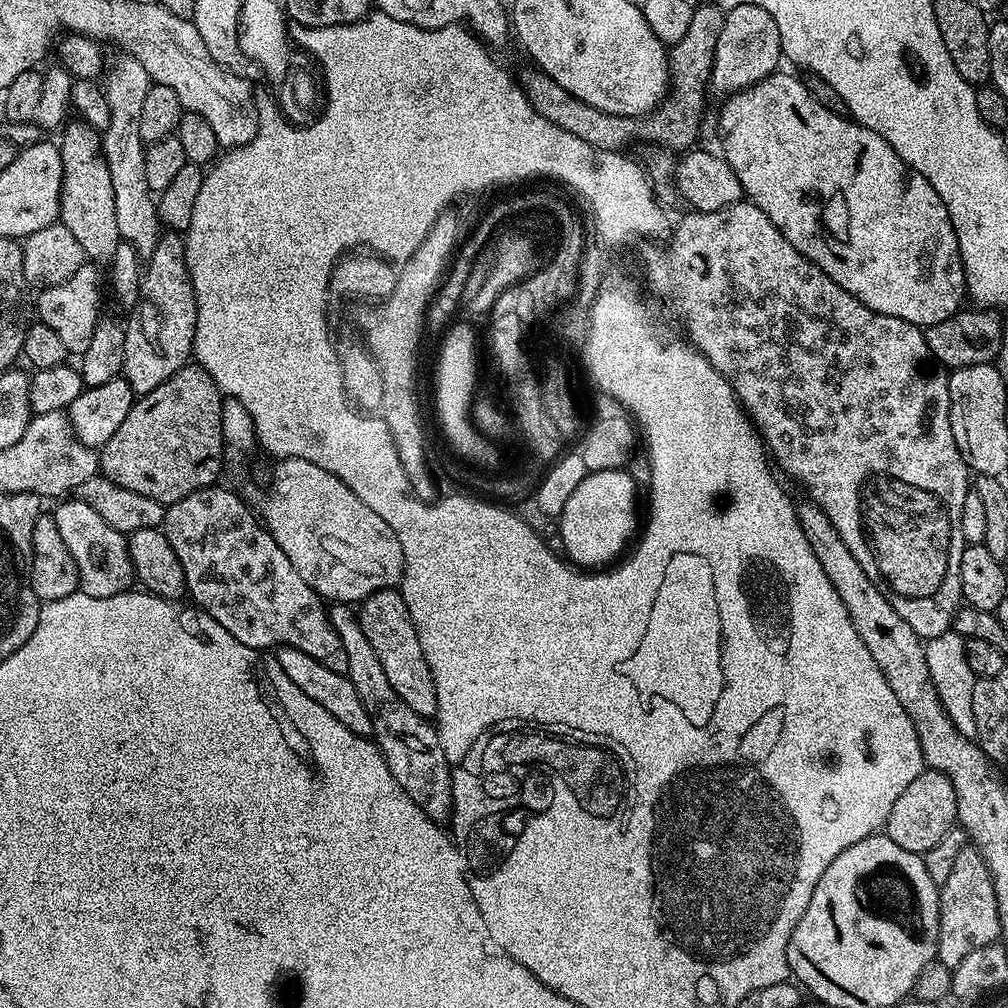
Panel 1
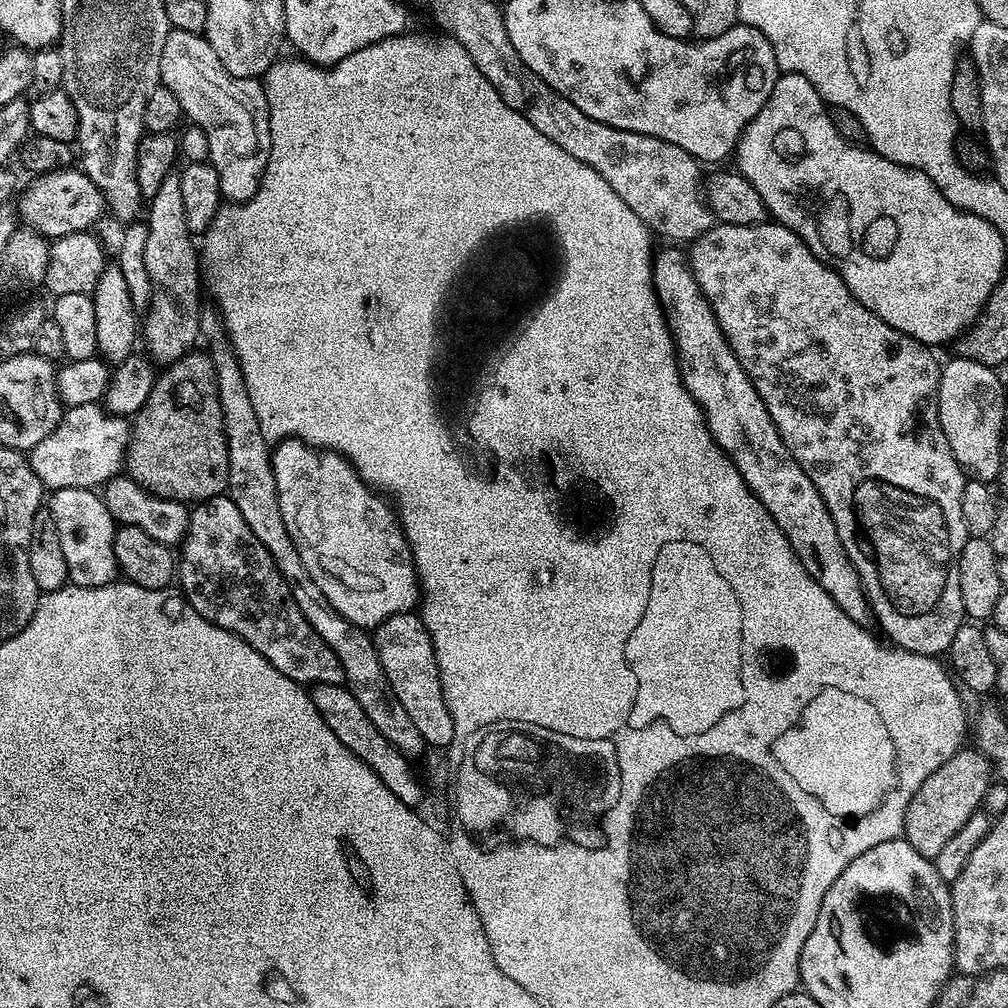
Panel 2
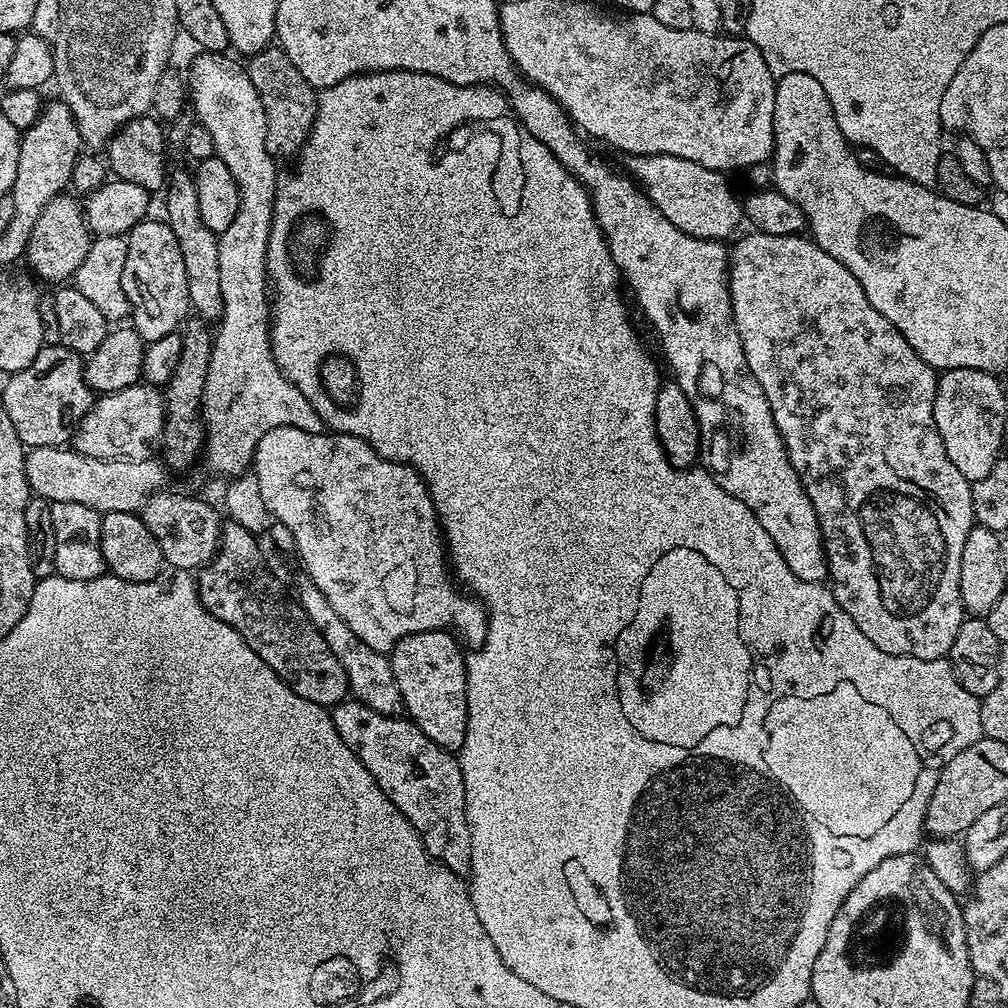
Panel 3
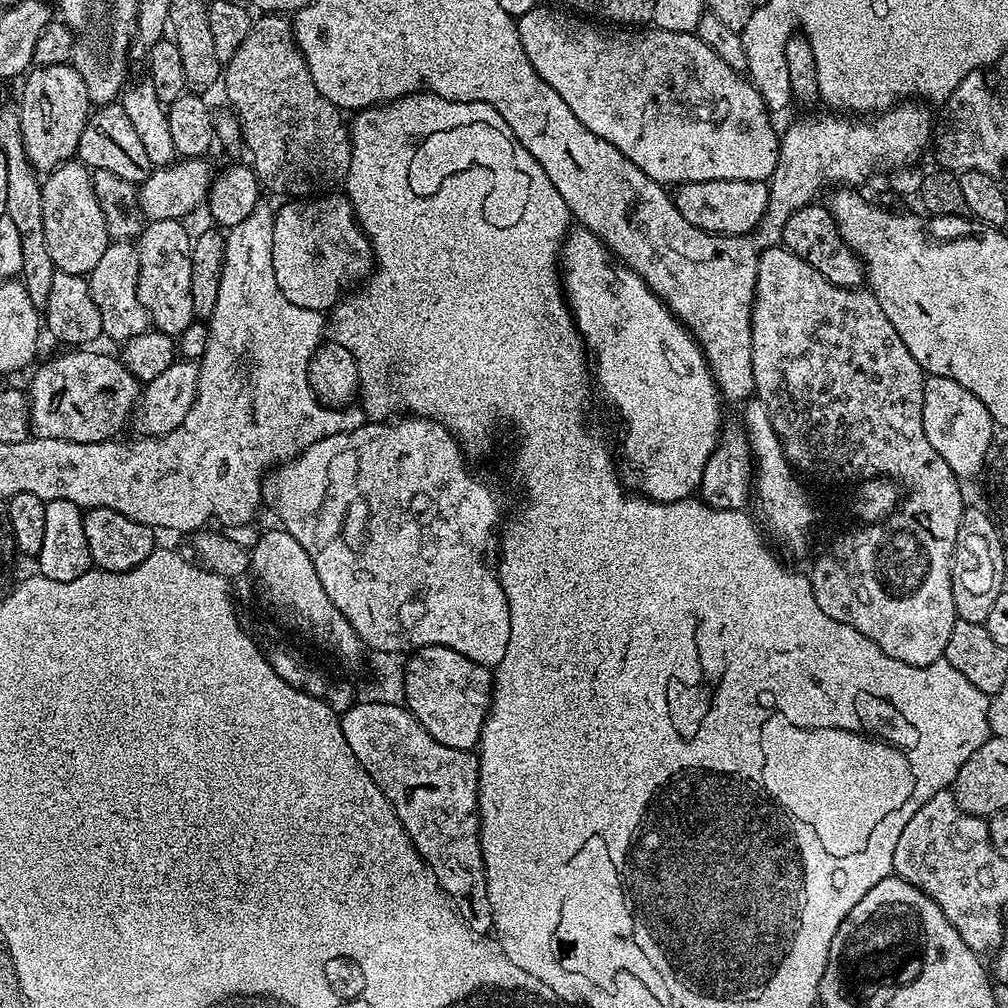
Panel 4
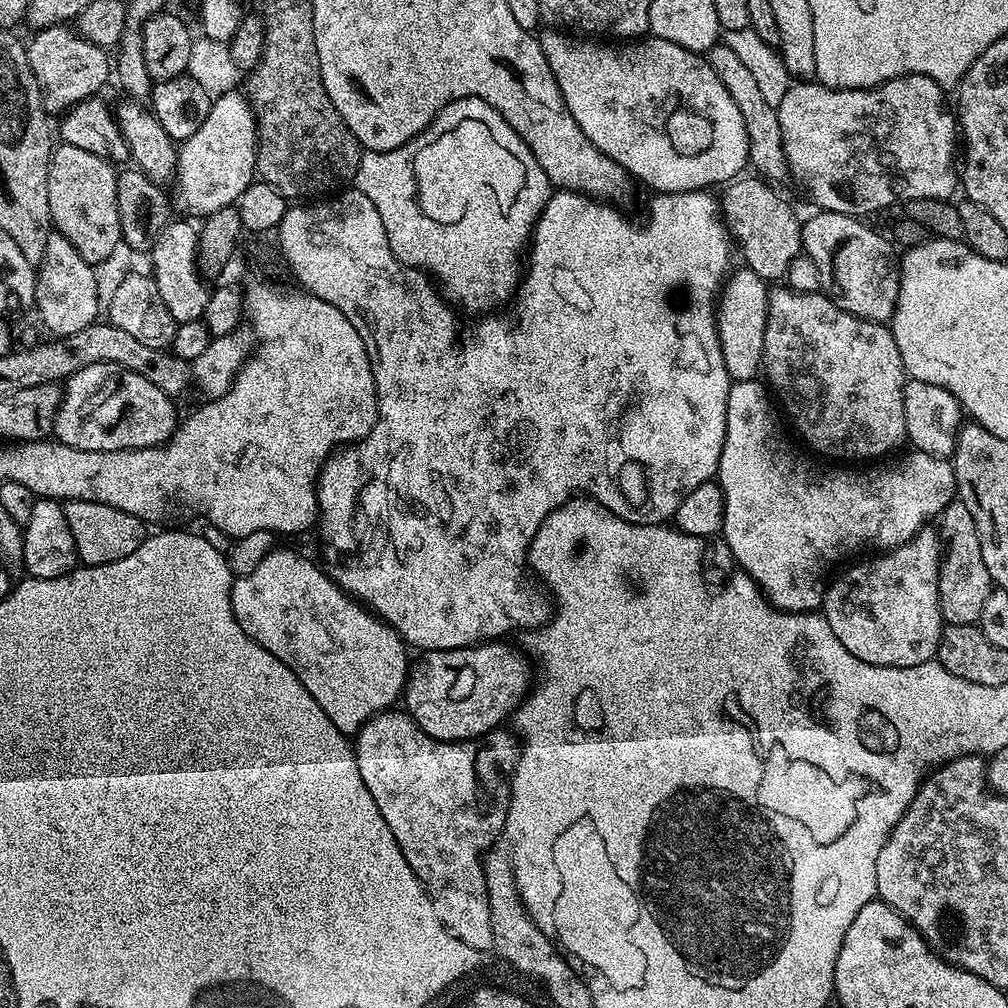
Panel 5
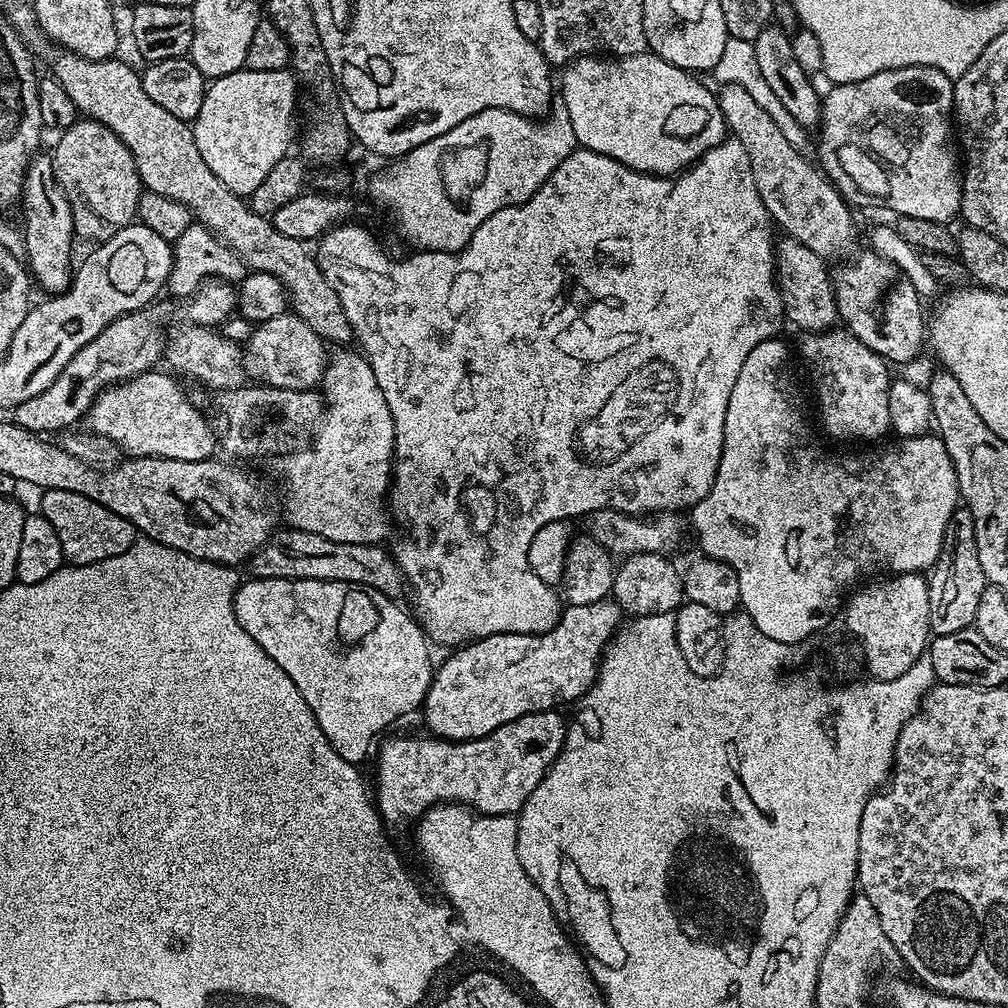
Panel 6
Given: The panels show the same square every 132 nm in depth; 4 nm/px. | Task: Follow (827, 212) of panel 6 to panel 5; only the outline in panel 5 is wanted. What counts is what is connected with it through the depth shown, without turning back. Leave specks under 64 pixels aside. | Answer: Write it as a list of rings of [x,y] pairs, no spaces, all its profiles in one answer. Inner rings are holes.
[[[716,43],[706,53],[706,59],[708,65],[714,70],[714,74],[718,74],[718,78],[722,78],[722,86],[726,86],[730,98],[734,98],[735,104],[738,105],[738,110],[742,110],[742,120],[746,122],[746,132],[748,134],[748,158],[751,167],[753,169],[756,167],[761,172],[757,173],[769,181],[777,182],[776,180],[784,179],[787,181],[790,173],[786,162],[786,154],[784,153],[782,126],[778,122],[776,108],[770,106],[770,102],[766,102],[766,97],[761,93],[756,79],[750,75],[748,67],[738,58],[738,54],[734,54],[734,50],[730,50],[728,44]]]

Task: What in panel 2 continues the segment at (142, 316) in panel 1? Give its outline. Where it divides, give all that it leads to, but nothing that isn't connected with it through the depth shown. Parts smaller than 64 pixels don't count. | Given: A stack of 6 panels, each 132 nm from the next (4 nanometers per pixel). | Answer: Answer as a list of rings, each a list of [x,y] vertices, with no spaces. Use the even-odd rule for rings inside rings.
[[[172,171],[167,174],[161,189],[147,203],[144,220],[147,236],[143,257],[153,292],[140,332],[143,347],[145,344],[147,348],[145,351],[149,357],[155,363],[167,366],[191,351],[195,347],[195,340],[200,336],[200,306],[198,306],[200,296],[198,288],[200,286],[201,289],[202,286],[200,260],[197,247],[192,242],[194,238],[189,230],[189,224],[186,222],[179,173]]]

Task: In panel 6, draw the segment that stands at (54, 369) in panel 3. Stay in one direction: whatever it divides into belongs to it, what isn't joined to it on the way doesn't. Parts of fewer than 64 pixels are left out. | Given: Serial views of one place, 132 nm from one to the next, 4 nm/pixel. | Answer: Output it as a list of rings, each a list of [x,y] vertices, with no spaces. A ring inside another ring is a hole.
[[[160,371],[143,372],[133,380],[105,388],[88,411],[87,431],[107,440],[119,451],[121,448],[128,452],[124,454],[132,458],[157,456],[186,462],[209,459],[215,453],[212,451],[218,448],[218,436],[209,417],[207,420],[192,405],[191,398],[171,380],[173,377],[167,371]]]

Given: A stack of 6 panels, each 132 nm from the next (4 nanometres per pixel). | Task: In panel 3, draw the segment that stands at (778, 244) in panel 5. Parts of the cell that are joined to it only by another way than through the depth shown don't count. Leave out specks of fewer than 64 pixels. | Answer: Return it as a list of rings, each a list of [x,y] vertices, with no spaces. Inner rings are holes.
[[[670,154],[628,156],[627,175],[631,176],[646,193],[650,202],[682,234],[690,234],[703,240],[727,241],[728,235],[742,224],[742,200],[732,193],[729,177],[712,168],[698,166],[698,162],[686,162],[686,158],[674,158]]]

